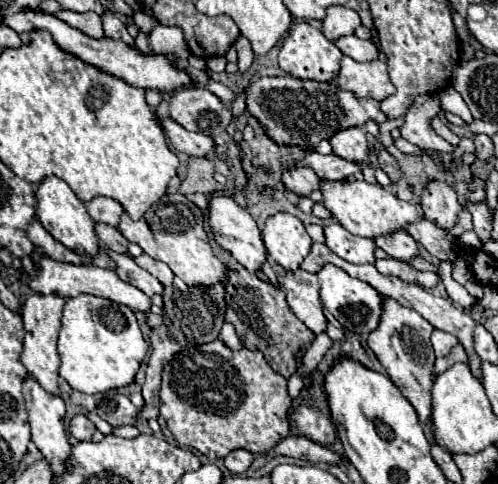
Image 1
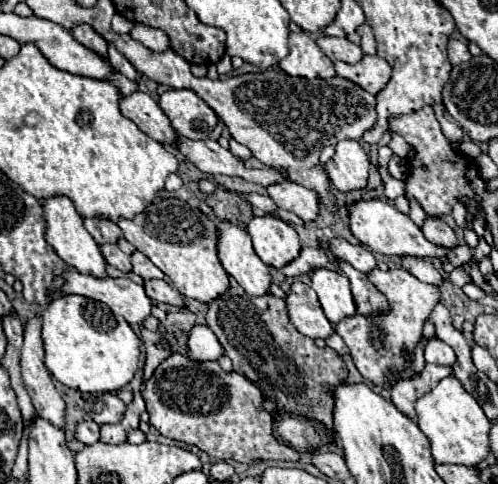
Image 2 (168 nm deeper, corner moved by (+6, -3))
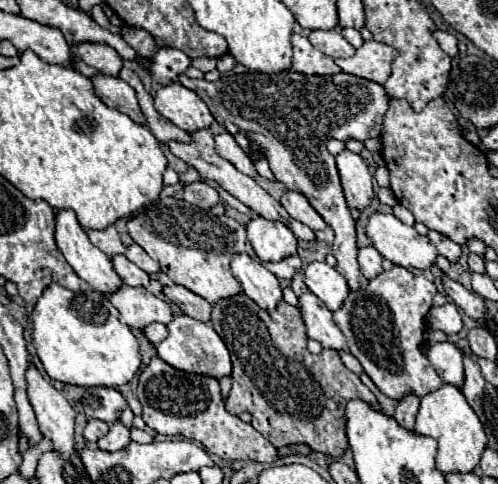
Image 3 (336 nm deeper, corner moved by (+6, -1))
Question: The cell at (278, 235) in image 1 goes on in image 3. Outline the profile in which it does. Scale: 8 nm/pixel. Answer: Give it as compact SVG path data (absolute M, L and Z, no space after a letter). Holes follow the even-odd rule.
M254 215L254 219L246 225L246 231L260 261L282 261L284 257L296 255L298 239L284 223Z

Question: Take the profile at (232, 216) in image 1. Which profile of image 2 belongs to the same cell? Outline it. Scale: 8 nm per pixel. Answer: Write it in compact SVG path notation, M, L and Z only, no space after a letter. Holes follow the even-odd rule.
M218 221L218 257L244 291L254 295L266 295L272 283L268 267L256 255L250 235L232 223Z

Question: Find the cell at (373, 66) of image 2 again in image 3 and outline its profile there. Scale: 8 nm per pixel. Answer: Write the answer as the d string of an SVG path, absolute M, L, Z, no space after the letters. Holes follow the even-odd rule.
M364 41L364 45L348 59L336 59L336 65L350 75L384 83L390 77L390 65L396 57L396 49L378 41Z

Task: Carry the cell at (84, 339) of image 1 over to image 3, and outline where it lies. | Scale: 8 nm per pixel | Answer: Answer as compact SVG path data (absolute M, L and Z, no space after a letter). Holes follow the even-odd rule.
M50 285L32 309L36 353L50 379L78 387L120 387L134 379L140 369L140 349L130 327L120 323L118 309L98 291L68 291Z

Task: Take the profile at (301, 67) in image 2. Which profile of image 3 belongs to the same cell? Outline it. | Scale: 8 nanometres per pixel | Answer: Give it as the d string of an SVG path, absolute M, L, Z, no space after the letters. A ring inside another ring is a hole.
M292 35L292 47L294 57L290 71L298 71L304 75L336 75L342 71L332 57L324 55L302 35Z

